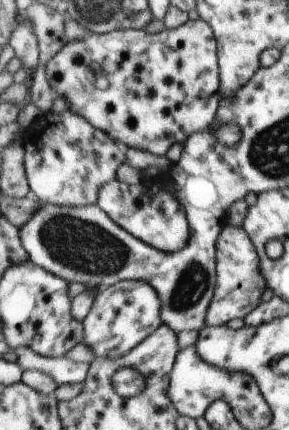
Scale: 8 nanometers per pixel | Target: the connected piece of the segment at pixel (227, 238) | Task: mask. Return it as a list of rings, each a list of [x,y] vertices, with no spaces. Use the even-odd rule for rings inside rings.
[[[227,224],[220,228],[214,247],[215,283],[209,301],[208,325],[225,325],[229,319],[241,319],[259,305],[260,296],[268,285],[260,269],[256,245],[242,226]]]

